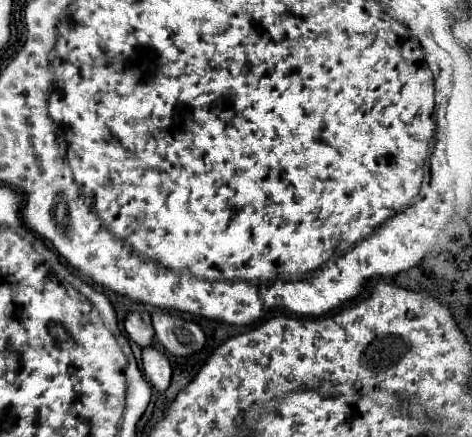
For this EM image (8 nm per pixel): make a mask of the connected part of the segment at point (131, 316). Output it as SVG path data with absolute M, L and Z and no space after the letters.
M130 311L124 319L124 329L130 335L130 339L136 341L140 347L152 345L152 341L154 341L150 313L146 313L146 311Z

